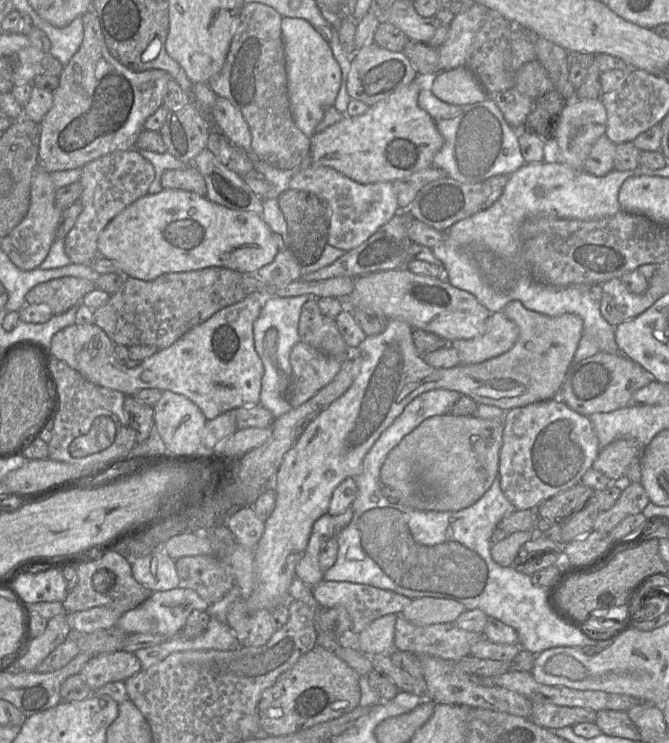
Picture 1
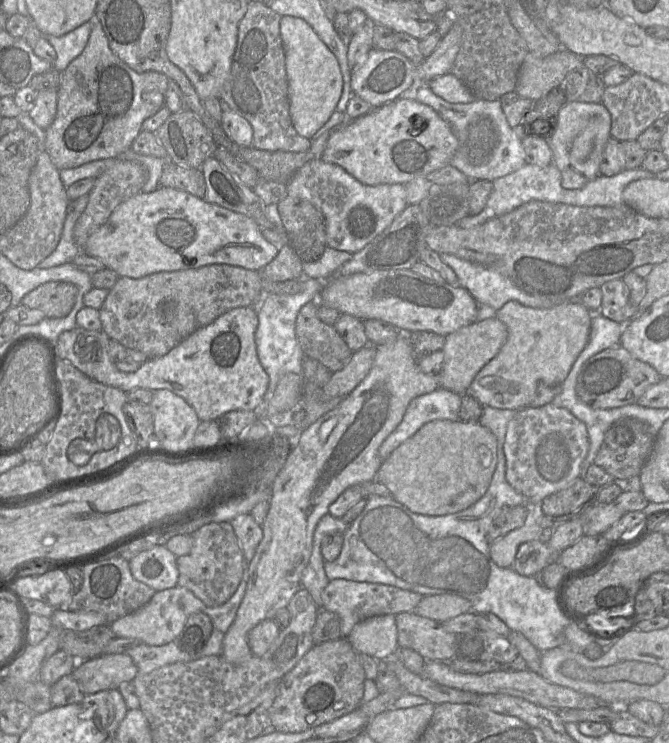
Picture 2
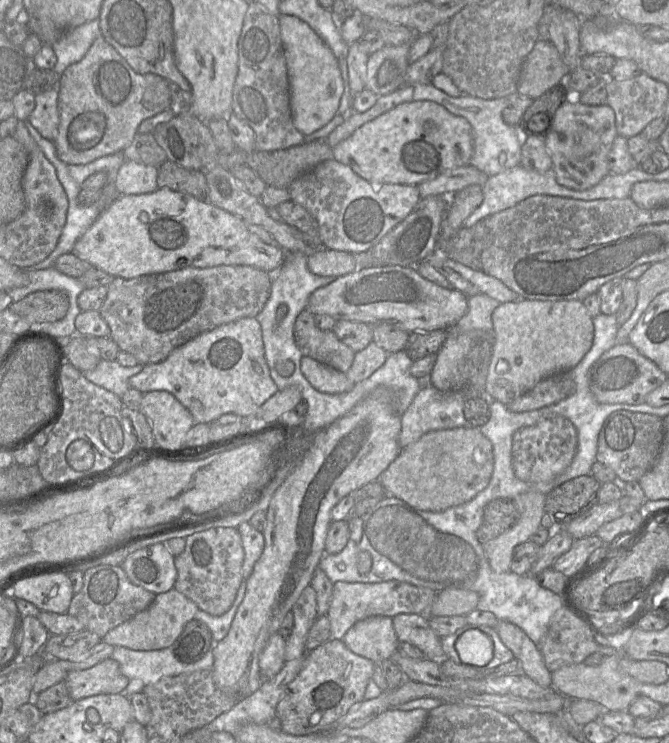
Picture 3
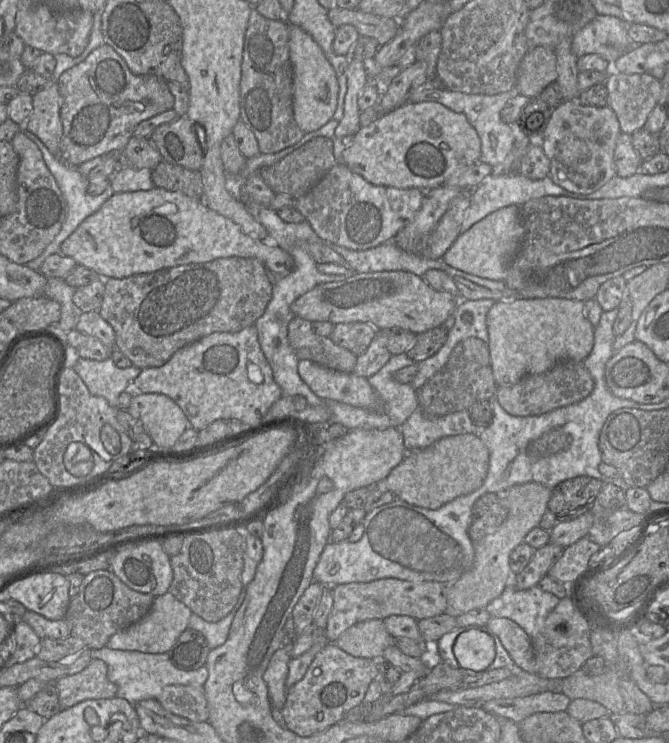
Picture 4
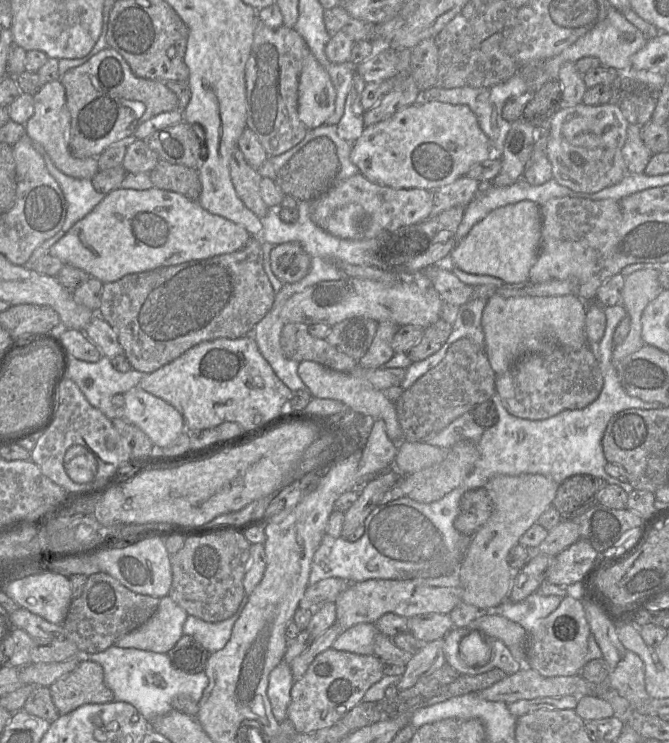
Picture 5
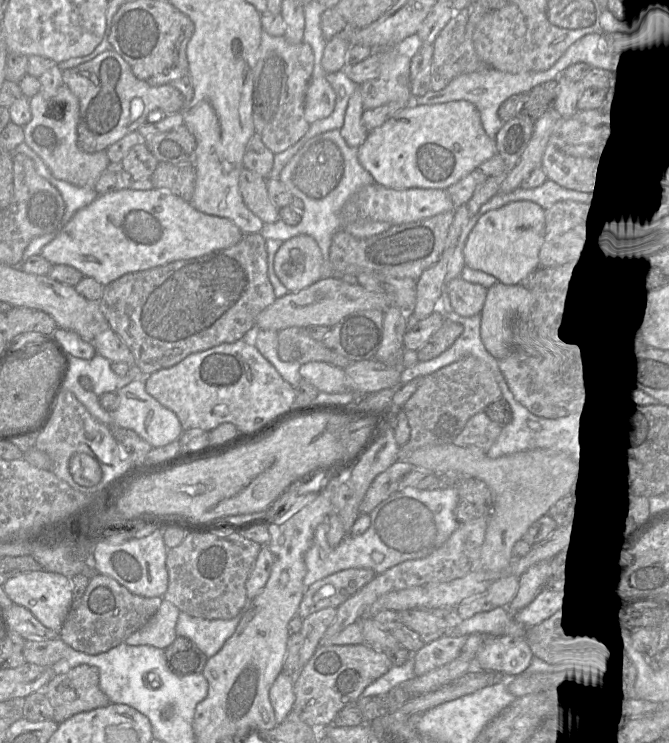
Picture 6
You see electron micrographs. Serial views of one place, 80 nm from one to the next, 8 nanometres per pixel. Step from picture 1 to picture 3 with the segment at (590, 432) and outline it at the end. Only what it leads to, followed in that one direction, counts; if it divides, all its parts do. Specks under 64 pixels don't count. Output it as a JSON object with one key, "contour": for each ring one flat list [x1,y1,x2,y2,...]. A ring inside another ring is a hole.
{"contour":[[556,416,535,425,523,427,513,435,512,465,515,476,526,483,548,482,560,475,572,462,578,445,577,430,573,423]]}

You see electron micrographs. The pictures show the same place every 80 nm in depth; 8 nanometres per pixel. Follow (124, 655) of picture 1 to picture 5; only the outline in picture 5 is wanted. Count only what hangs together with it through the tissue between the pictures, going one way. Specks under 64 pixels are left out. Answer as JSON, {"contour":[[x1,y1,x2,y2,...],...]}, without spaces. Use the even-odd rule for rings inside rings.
{"contour":[[81,661,71,672,49,686,53,703,64,715,84,704,102,704,114,700,112,690,104,682,102,666,94,661]]}

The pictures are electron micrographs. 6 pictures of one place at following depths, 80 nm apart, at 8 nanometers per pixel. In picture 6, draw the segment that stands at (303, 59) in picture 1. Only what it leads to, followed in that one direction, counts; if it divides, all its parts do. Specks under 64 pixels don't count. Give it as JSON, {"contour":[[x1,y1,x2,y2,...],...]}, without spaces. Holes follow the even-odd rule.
{"contour":[[312,77,306,90,304,117,309,124,327,118,335,107,335,92,325,77]]}

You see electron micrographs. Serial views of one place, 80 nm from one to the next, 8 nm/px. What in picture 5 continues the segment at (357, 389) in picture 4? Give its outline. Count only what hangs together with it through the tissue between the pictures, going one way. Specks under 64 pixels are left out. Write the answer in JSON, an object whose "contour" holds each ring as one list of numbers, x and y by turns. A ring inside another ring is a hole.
{"contour":[[314,361,300,362,297,372,303,383,308,387,312,397,338,400,351,410,365,415,365,418,383,420,389,438,396,443,403,440,396,405,385,395,384,391,376,389,369,382,356,377,352,373,335,371]]}

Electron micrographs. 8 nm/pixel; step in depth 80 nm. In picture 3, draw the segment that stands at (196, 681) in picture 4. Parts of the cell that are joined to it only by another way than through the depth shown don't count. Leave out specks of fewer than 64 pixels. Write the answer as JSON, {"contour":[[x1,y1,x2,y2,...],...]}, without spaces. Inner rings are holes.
{"contour":[[212,637,211,648,202,659,194,663,179,661,170,647,161,650,139,651,115,646,111,658,118,662,122,674,128,679,128,685,122,694,129,698,134,693,142,692,146,685,157,682,163,677,212,670,213,648,217,643]]}

